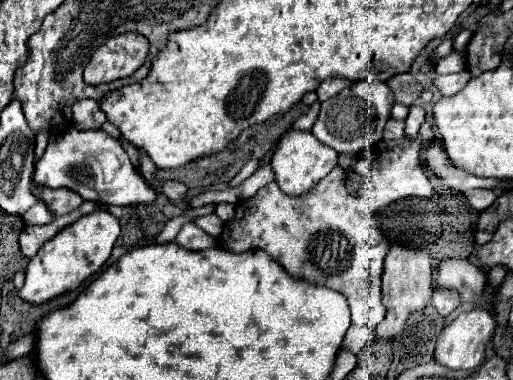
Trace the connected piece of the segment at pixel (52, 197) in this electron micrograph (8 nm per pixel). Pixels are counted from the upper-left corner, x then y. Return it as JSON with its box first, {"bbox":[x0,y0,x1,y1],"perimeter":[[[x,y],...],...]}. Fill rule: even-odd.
{"bbox":[35,186,83,216],"perimeter":[[[35,186],[35,192],[37,196],[41,196],[41,200],[57,214],[57,216],[63,216],[63,214],[69,214],[73,210],[77,210],[81,204],[83,204],[83,198],[69,190],[69,188],[41,188],[41,186]]]}

